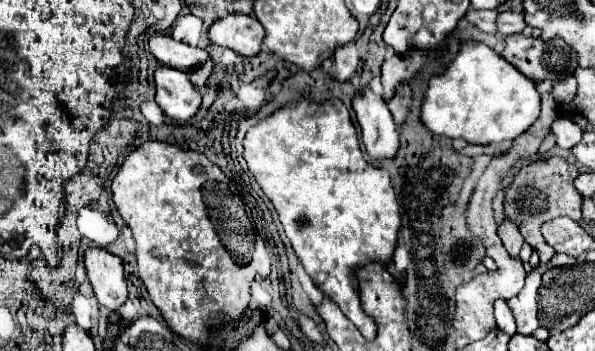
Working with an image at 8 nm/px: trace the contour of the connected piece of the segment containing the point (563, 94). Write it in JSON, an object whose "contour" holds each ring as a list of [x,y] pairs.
{"contour":[[[572,75],[568,77],[568,83],[566,81],[560,81],[560,83],[554,83],[554,87],[552,87],[552,97],[556,99],[558,105],[570,103],[574,95],[576,95],[576,83],[574,83],[574,77]]]}

